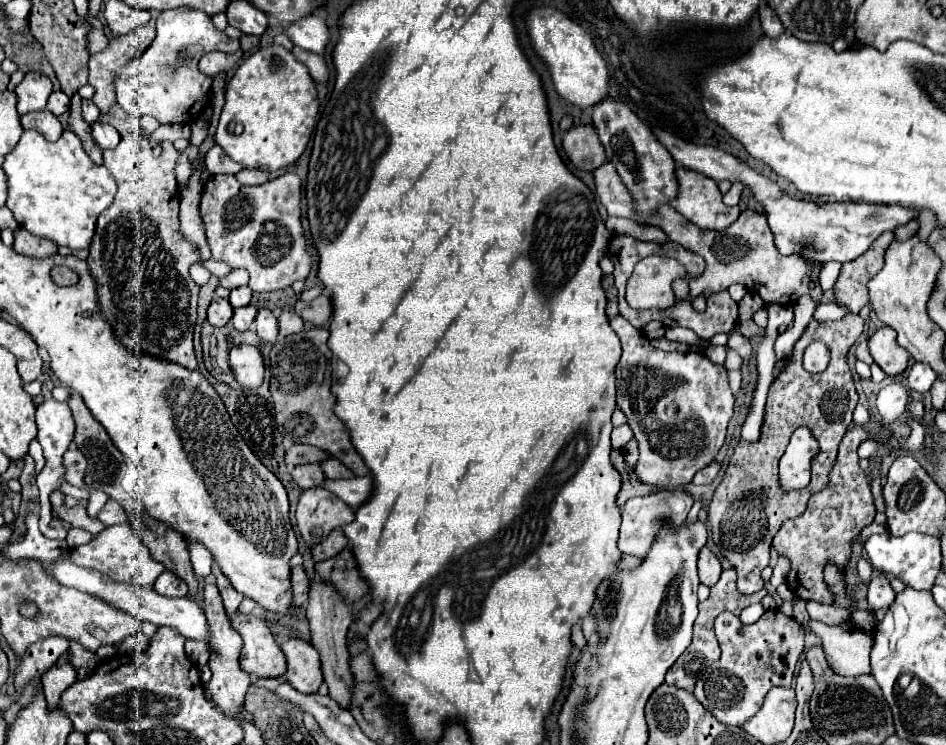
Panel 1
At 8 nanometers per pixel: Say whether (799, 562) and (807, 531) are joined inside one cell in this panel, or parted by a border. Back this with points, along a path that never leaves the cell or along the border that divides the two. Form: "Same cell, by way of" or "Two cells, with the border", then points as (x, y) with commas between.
Same cell, by way of (812, 548)

